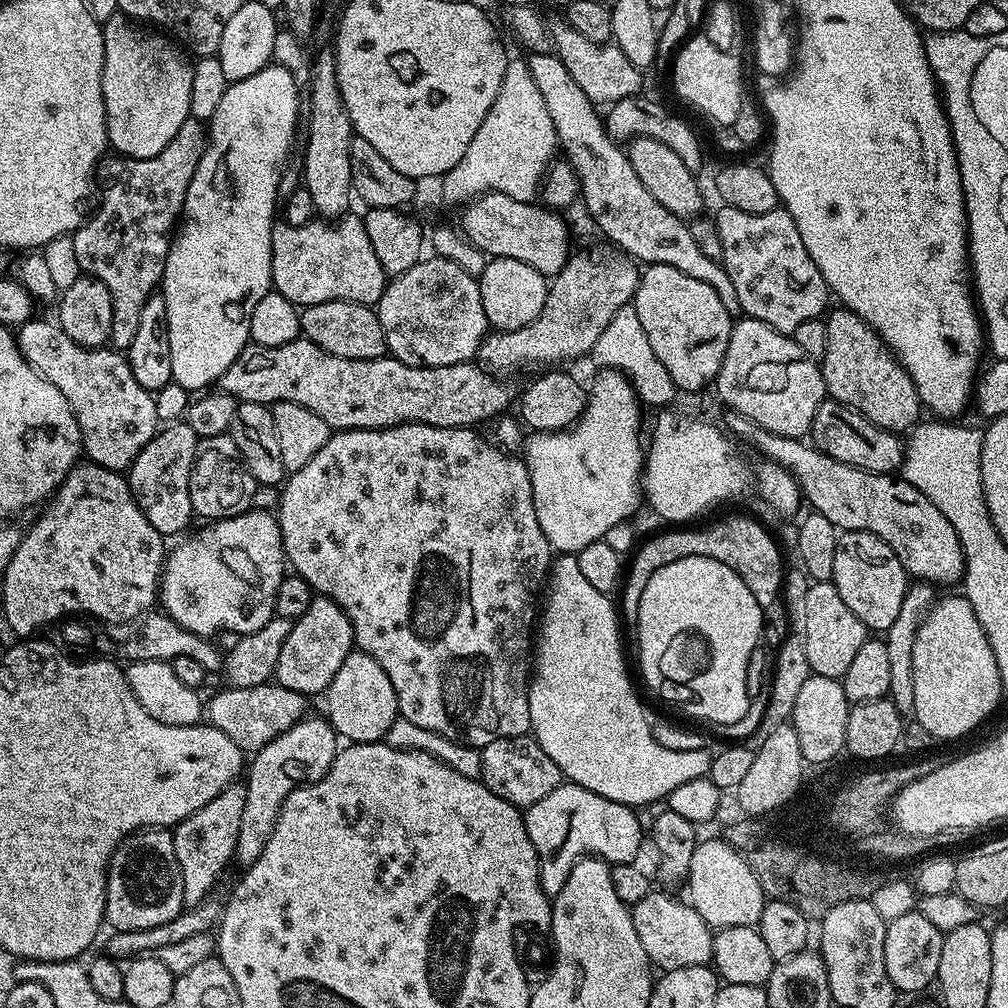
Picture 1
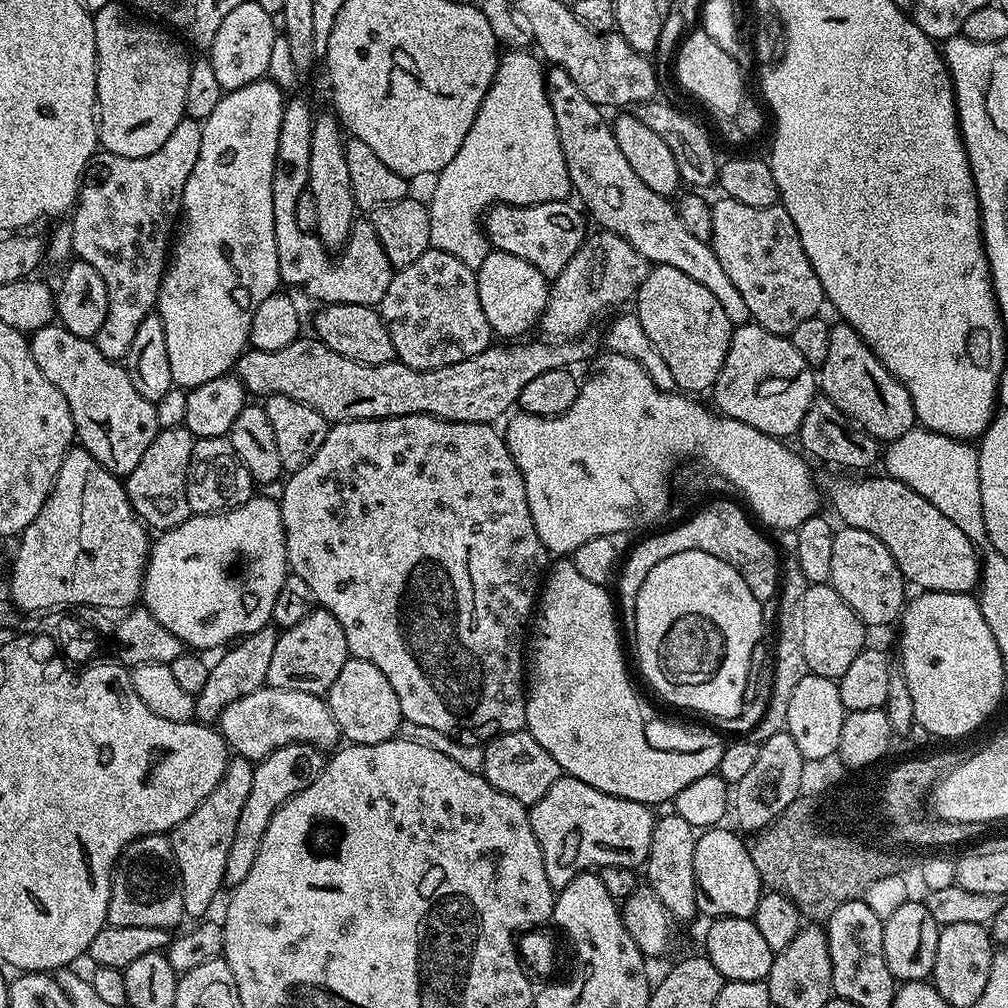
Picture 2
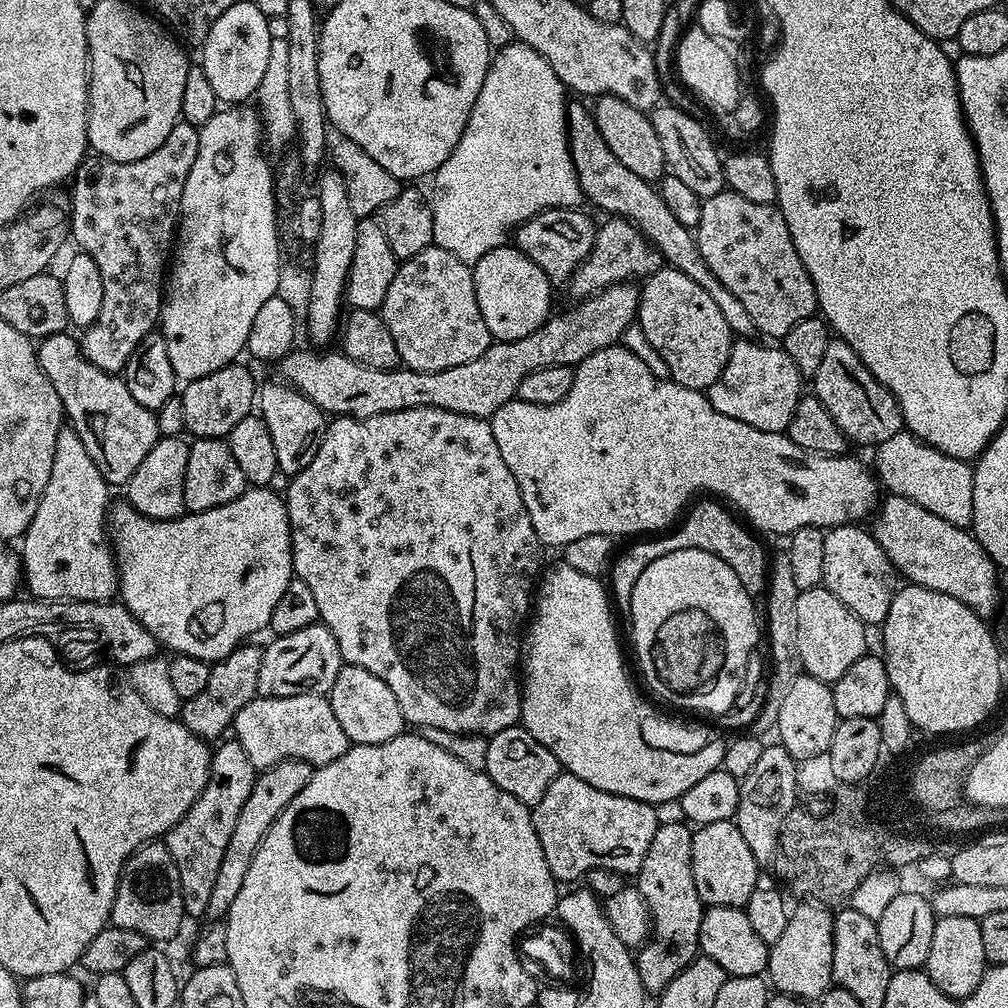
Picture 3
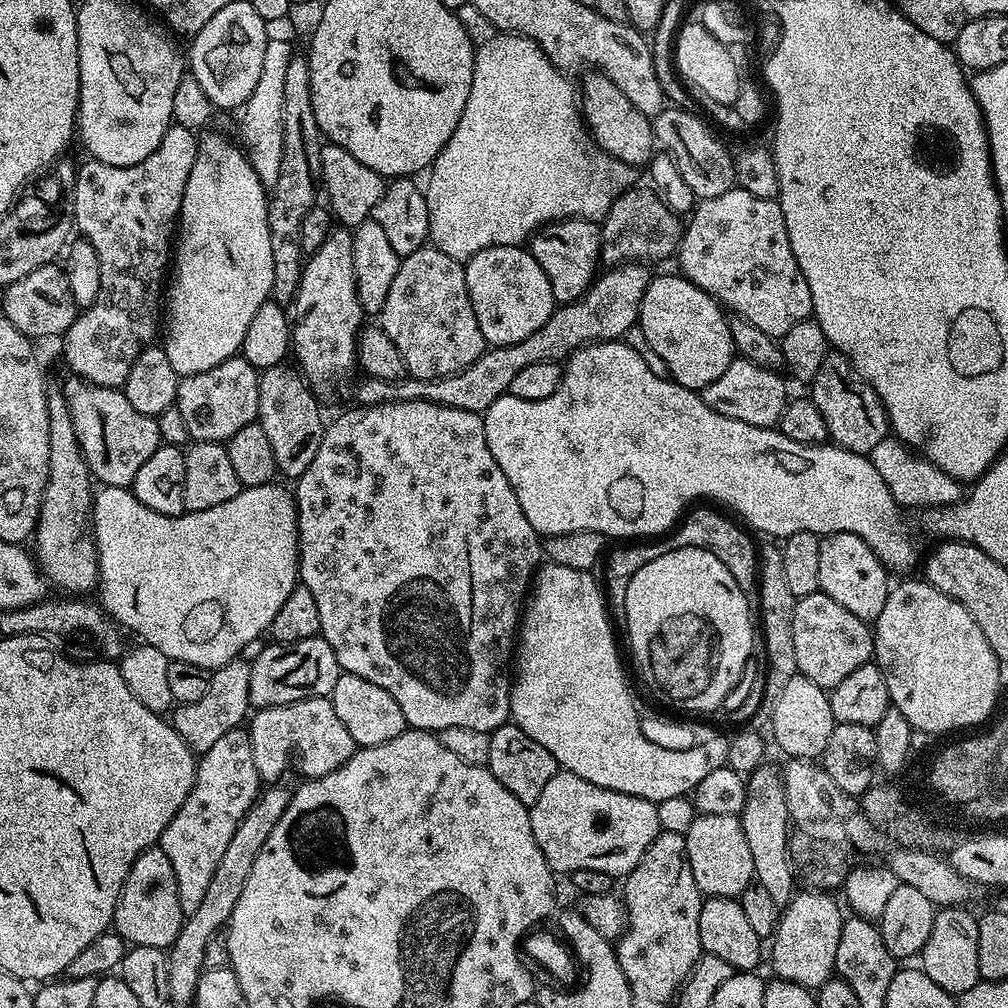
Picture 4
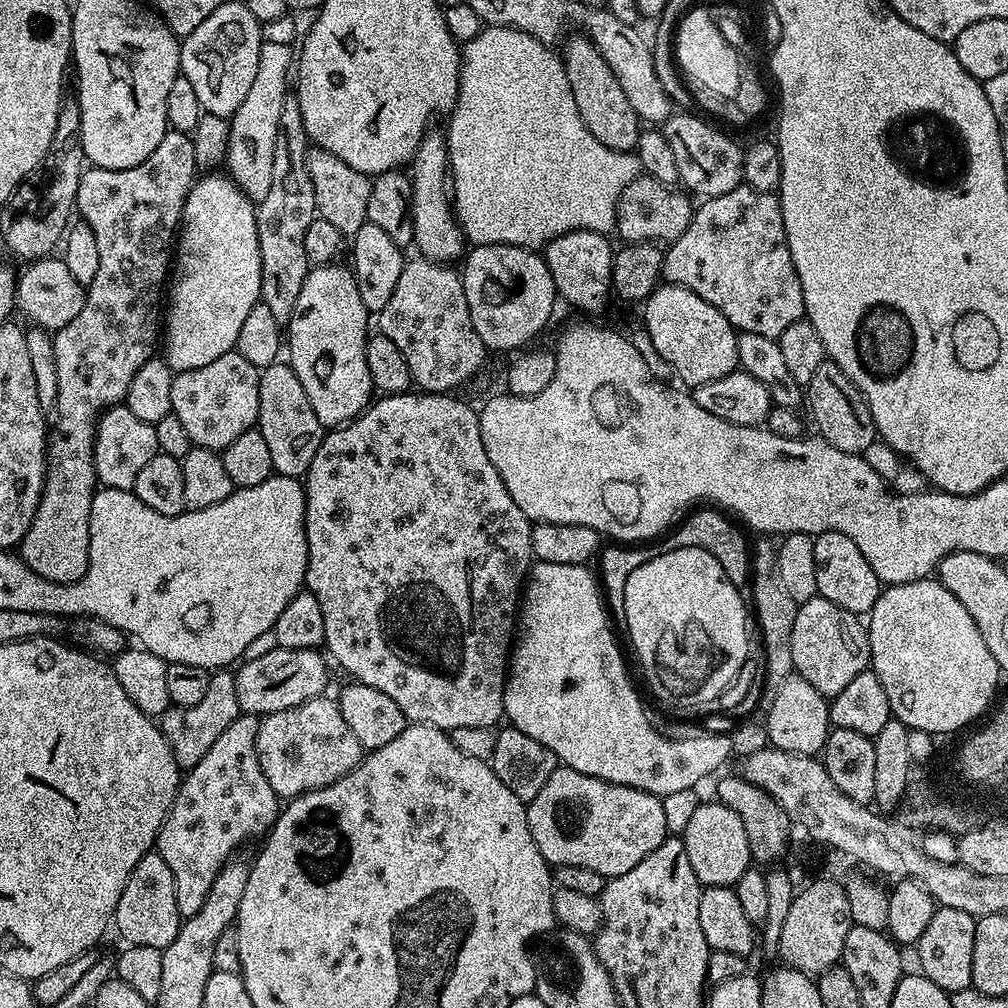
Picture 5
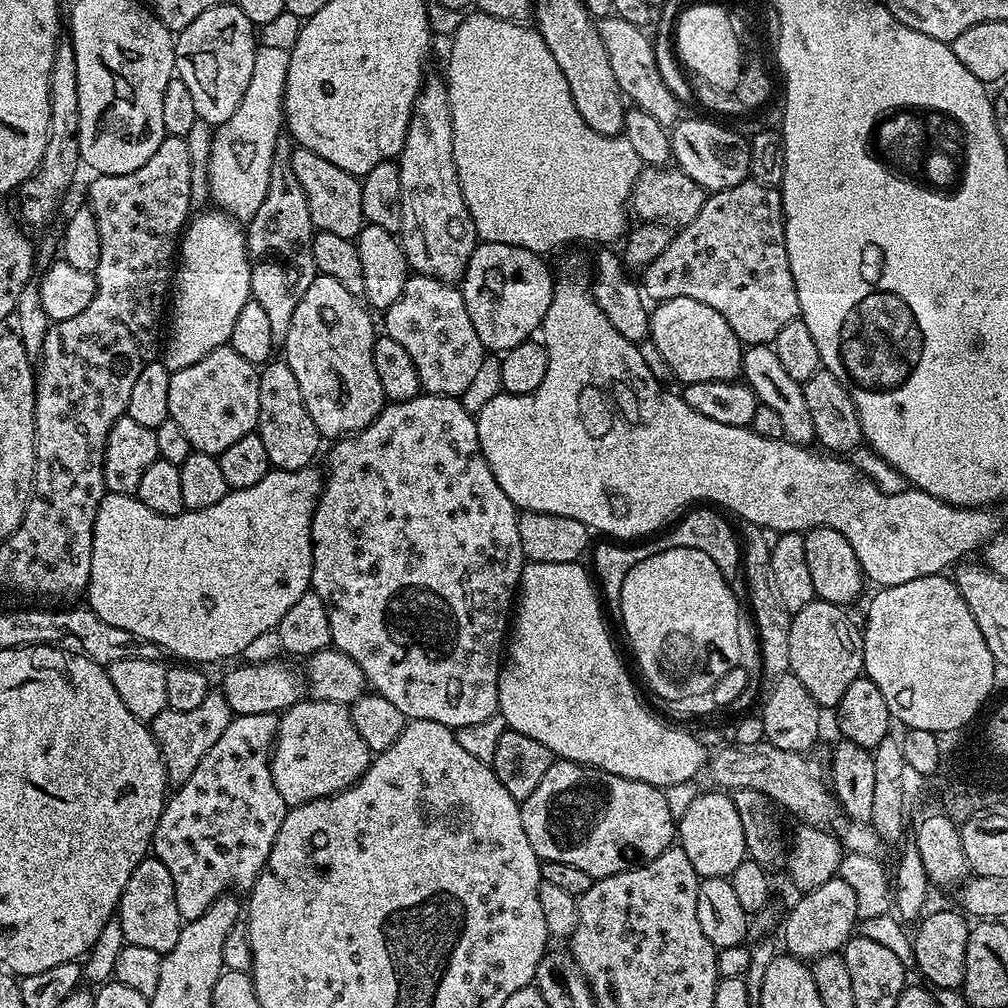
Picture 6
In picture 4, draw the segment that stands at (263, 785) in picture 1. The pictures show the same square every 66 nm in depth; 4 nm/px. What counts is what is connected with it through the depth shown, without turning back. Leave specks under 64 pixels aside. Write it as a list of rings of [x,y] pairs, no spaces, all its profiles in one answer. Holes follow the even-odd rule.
[[[284,786],[265,787],[242,818],[242,822],[238,822],[238,830],[234,830],[234,838],[230,838],[225,852],[222,853],[222,859],[214,869],[214,875],[210,877],[210,886],[206,886],[206,894],[202,897],[202,902],[198,902],[198,910],[187,913],[178,938],[167,949],[170,970],[169,1001],[173,1005],[191,1005],[196,996],[198,978],[205,971],[206,942],[210,942],[210,938],[214,938],[214,934],[221,931],[234,914],[238,894],[242,894],[242,886],[246,878],[250,878],[250,870],[254,867],[254,858],[258,858],[258,850],[262,850],[266,838],[270,838],[270,830],[274,830],[278,818],[282,818],[286,806],[292,801],[292,792],[280,787]]]

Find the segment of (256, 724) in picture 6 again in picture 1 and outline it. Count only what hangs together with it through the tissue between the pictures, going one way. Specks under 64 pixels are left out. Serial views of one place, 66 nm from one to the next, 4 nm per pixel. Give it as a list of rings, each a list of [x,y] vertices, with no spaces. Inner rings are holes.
[[[237,782],[230,785],[218,798],[210,798],[202,810],[190,814],[172,832],[174,854],[182,870],[182,898],[185,908],[201,904],[213,891],[216,879],[224,872],[224,867],[233,863],[238,842],[238,826],[242,823],[242,806],[246,806],[247,787]]]

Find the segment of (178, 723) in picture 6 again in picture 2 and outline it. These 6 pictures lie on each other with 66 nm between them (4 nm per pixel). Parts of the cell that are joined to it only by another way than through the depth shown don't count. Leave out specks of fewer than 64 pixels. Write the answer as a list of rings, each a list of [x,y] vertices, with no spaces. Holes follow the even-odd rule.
[[[269,626],[259,628],[249,636],[239,637],[223,653],[225,656],[217,664],[213,663],[209,667],[206,686],[202,686],[202,690],[194,697],[196,701],[194,716],[199,723],[211,725],[213,722],[219,721],[222,710],[226,710],[226,706],[230,706],[230,702],[234,702],[238,698],[246,698],[246,694],[254,694],[254,690],[267,685],[277,635],[277,629]]]

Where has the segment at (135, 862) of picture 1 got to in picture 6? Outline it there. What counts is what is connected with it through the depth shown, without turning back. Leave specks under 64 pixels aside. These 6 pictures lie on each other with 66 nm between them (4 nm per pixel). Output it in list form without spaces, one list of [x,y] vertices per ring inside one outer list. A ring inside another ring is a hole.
[[[146,858],[134,874],[130,874],[130,882],[126,882],[126,890],[120,899],[118,919],[125,941],[134,946],[147,946],[163,954],[178,942],[182,921],[174,898],[174,878],[170,878],[170,870],[166,870],[160,860]]]

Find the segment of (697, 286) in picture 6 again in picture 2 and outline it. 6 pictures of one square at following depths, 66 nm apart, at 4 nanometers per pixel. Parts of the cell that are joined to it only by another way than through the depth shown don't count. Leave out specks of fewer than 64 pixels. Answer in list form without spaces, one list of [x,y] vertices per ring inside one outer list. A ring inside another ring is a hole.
[[[720,198],[720,201],[712,204],[712,213],[712,249],[718,262],[722,262],[722,270],[726,270],[730,282],[734,282],[738,294],[742,294],[746,306],[750,306],[750,314],[755,323],[779,336],[791,337],[792,331],[806,322],[806,318],[821,315],[820,307],[825,307],[826,304],[822,282],[818,282],[818,274],[814,274],[814,266],[810,266],[810,258],[806,258],[806,250],[802,250],[798,230],[794,230],[794,222],[790,222],[790,214],[786,214],[783,206],[777,203],[774,206],[755,208],[737,200]]]

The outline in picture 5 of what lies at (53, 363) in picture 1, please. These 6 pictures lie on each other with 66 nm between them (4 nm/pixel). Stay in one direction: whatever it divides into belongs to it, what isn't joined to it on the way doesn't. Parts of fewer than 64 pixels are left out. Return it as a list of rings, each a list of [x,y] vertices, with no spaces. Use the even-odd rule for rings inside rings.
[[[126,406],[105,408],[96,421],[96,441],[92,451],[92,465],[96,468],[96,479],[103,487],[133,491],[138,482],[138,473],[160,451],[155,424],[142,422],[130,414]]]

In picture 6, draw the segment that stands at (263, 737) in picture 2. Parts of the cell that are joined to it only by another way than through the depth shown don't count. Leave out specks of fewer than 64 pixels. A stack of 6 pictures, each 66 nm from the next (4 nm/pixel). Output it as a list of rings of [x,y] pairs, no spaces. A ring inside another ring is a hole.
[[[301,698],[279,717],[270,763],[278,794],[289,806],[295,806],[346,790],[362,778],[373,759],[374,753],[354,726],[349,705]]]

